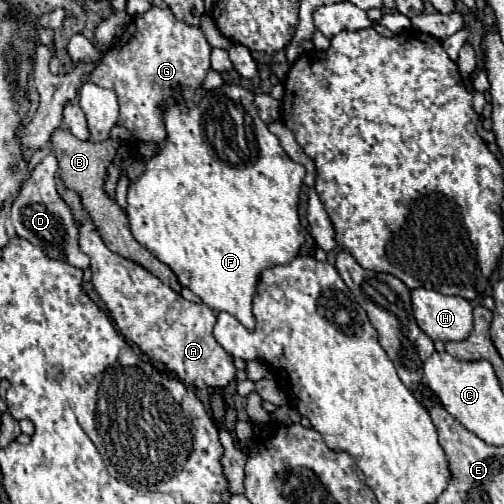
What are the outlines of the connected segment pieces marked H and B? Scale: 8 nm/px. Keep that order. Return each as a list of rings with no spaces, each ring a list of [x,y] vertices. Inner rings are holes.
[[[423,287],[411,291],[413,317],[433,341],[463,341],[473,329],[471,303],[463,297],[449,297]]]
[[[55,129],[53,135],[51,135],[51,149],[59,161],[59,177],[63,179],[65,187],[73,189],[79,193],[81,197],[81,205],[83,209],[89,213],[93,225],[97,227],[101,239],[105,241],[105,245],[113,251],[113,253],[119,253],[127,259],[133,259],[135,263],[143,265],[145,269],[149,269],[153,275],[157,275],[161,281],[165,281],[167,285],[171,285],[175,291],[179,291],[179,283],[177,283],[177,277],[175,273],[165,265],[161,263],[147,247],[143,247],[141,243],[135,241],[135,237],[131,235],[131,229],[129,229],[129,221],[127,221],[127,215],[123,213],[123,209],[107,197],[107,193],[103,191],[103,181],[107,177],[107,165],[111,163],[111,159],[115,157],[117,153],[117,141],[103,141],[103,143],[93,143],[93,141],[81,141],[77,137],[73,137],[67,129]]]

